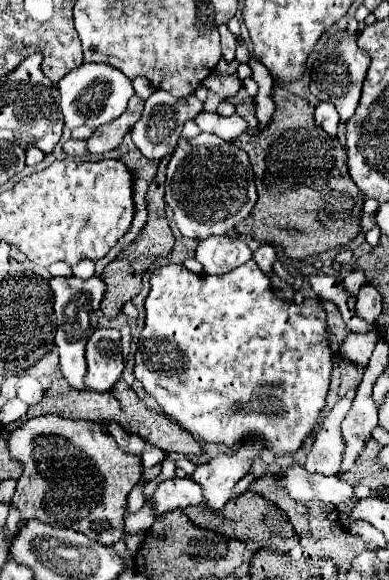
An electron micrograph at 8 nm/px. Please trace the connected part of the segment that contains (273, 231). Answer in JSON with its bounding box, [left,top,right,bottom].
[234,85,364,259]

